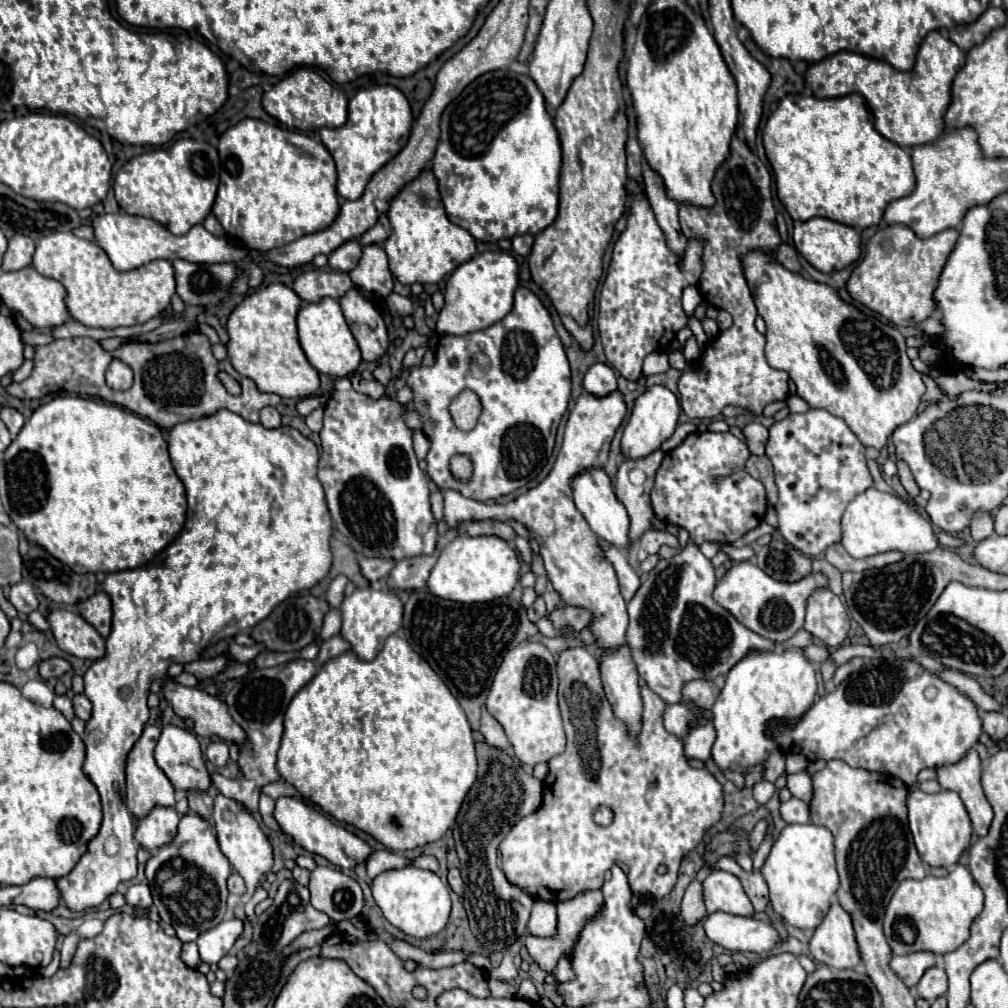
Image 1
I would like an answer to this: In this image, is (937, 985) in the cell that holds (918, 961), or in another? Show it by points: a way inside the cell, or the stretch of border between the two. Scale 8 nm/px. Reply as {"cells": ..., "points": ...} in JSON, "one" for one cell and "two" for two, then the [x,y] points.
{"cells":"two","points":[[914,990],[917,987],[919,980],[921,980],[921,978],[923,977],[923,974],[929,968],[932,968],[933,966],[940,964]]}

